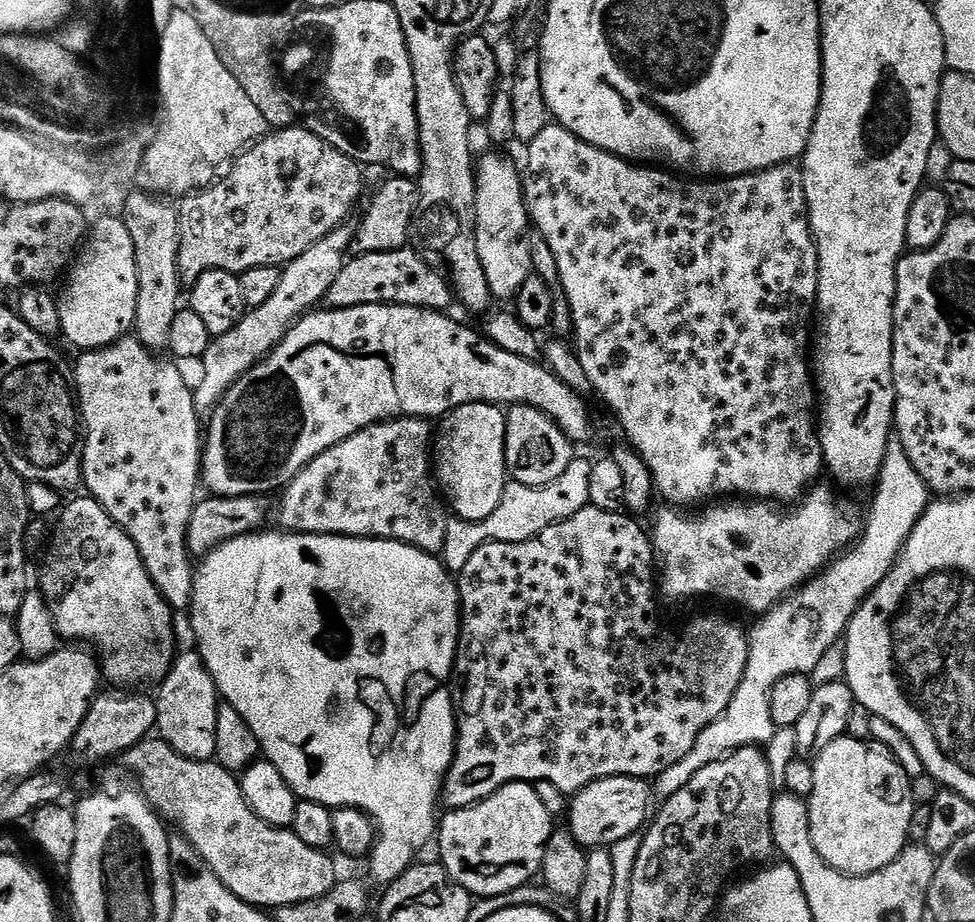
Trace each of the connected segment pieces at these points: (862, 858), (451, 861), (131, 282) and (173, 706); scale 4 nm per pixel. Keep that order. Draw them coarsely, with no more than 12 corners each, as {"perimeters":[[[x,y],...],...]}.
{"perimeters":[[[884,743],[819,749],[806,800],[830,867],[876,873],[918,807]],[[531,783],[443,813],[438,860],[473,897],[541,875],[554,818]],[[104,214],[59,293],[60,330],[76,350],[133,331],[134,242]],[[181,651],[155,693],[156,732],[212,760],[222,703],[199,651]]]}

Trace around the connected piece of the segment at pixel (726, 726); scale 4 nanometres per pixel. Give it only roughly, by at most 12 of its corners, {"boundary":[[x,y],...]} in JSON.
{"boundary":[[888,441],[855,547],[750,628],[730,706],[655,777],[661,801],[710,762],[767,746],[770,694],[812,673],[930,503]]}

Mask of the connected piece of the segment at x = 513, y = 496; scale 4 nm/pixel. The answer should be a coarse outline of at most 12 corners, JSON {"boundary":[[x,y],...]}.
{"boundary":[[593,461],[546,486],[504,485],[490,518],[449,519],[442,559],[459,574],[478,546],[526,542],[589,507]]}

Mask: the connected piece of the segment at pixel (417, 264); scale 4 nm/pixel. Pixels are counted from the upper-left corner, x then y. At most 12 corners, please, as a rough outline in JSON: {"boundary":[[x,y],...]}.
{"boundary":[[415,247],[360,252],[329,309],[397,304],[444,312],[447,275]]}

